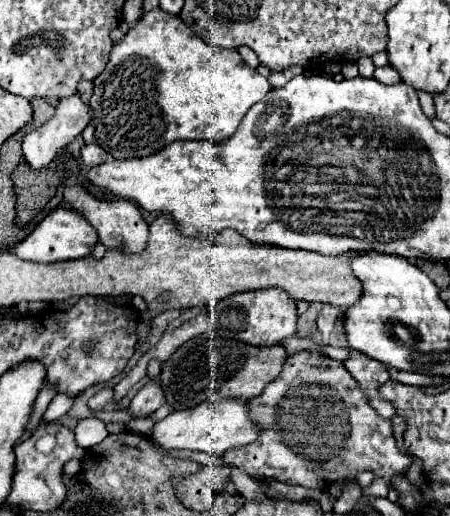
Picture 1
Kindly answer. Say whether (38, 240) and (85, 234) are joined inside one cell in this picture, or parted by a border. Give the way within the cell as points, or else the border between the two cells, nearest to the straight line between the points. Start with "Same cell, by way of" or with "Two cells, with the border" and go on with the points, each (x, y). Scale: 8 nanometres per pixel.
Same cell, by way of (61, 230)

